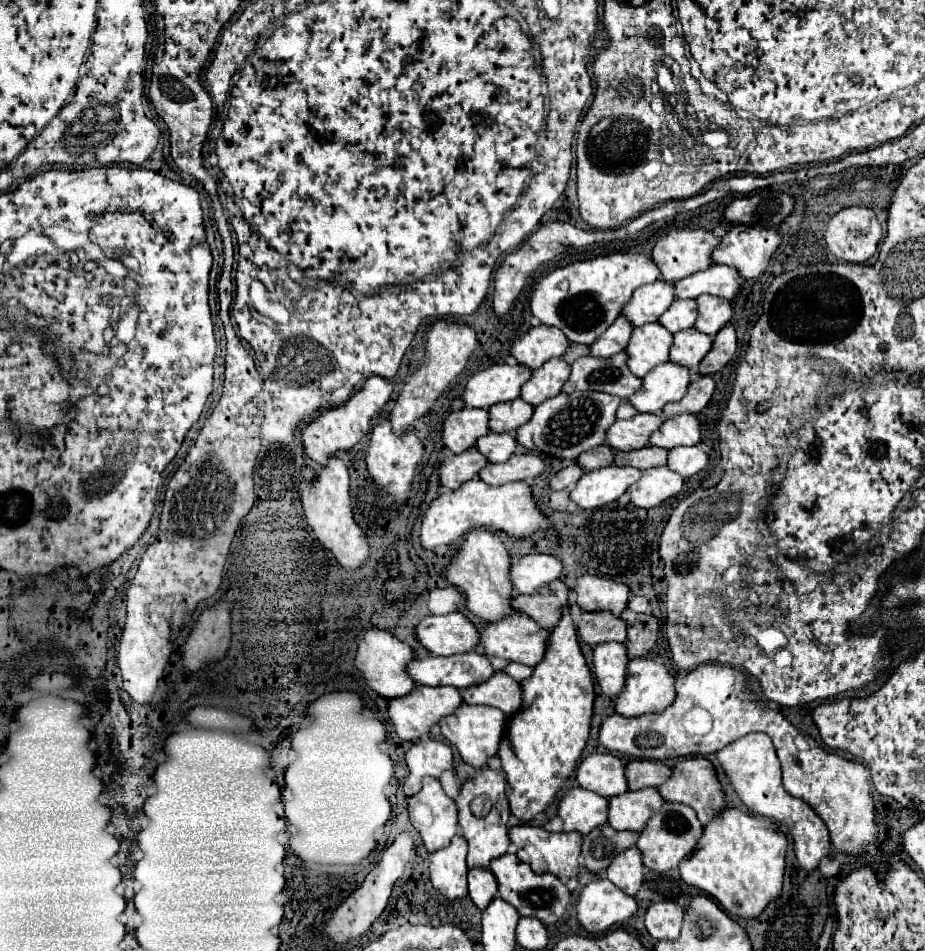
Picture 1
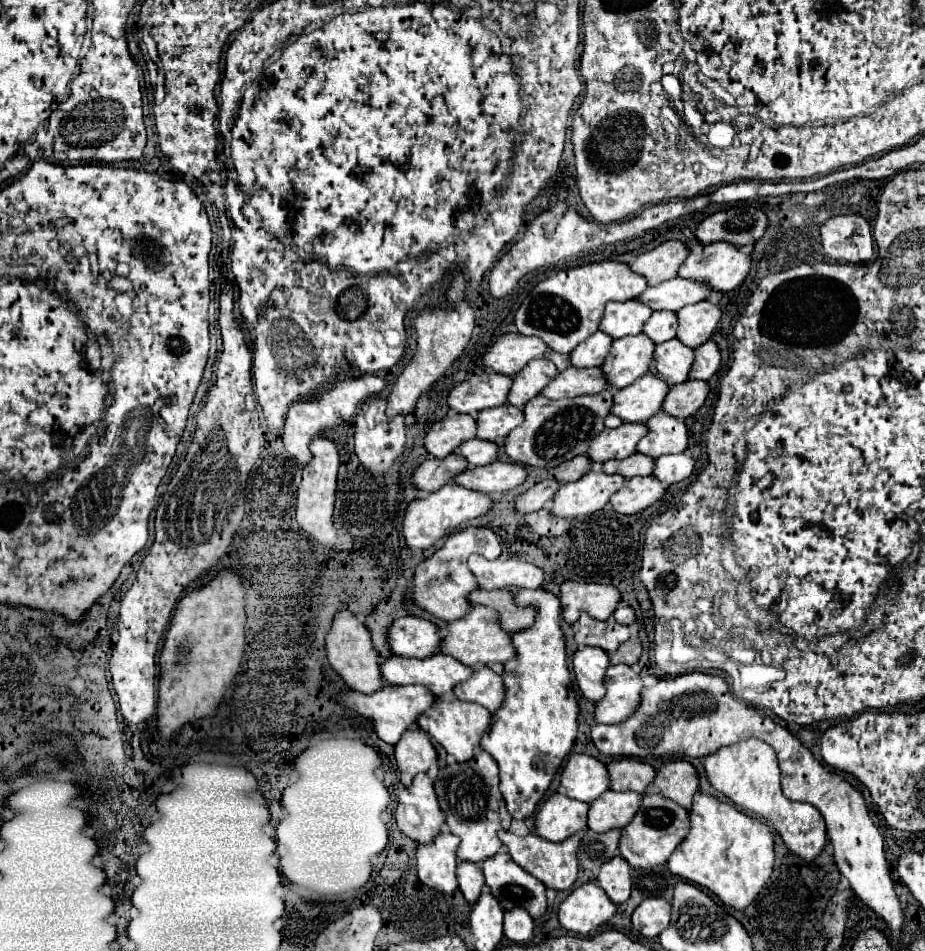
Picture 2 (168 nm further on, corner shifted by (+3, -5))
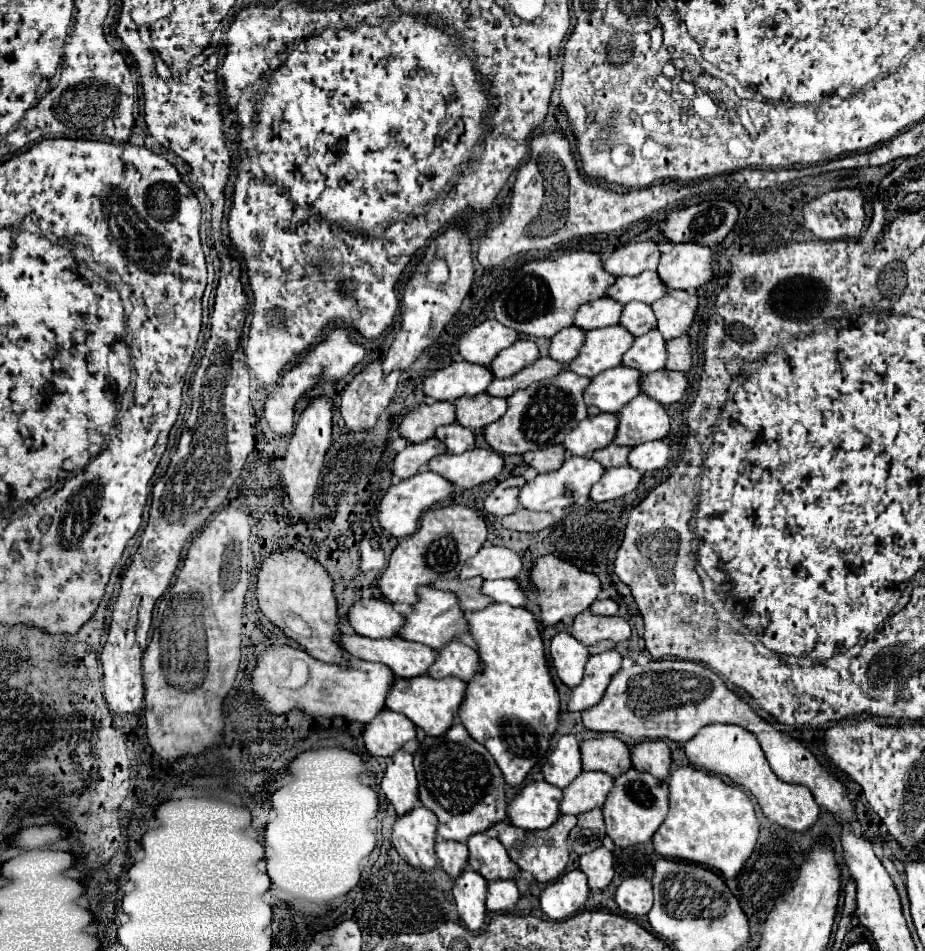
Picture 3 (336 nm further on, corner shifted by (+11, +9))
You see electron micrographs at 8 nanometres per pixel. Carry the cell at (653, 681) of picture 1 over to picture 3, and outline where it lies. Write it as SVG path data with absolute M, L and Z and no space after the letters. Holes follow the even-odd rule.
M616 650L590 656L584 670L584 680L570 694L568 710L584 712L596 706L602 700L612 676L620 670L620 666L622 666L622 656Z

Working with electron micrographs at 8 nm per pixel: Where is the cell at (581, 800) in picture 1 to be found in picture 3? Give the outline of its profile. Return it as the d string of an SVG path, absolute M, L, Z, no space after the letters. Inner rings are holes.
M530 782L508 804L510 822L524 830L544 830L560 818L562 790L548 782Z

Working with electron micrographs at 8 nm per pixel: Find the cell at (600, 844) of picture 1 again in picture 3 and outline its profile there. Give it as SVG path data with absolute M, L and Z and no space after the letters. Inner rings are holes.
M594 808L590 812L584 812L578 816L578 824L570 832L572 850L582 856L602 846L602 840L606 836L604 828L604 816L600 808Z

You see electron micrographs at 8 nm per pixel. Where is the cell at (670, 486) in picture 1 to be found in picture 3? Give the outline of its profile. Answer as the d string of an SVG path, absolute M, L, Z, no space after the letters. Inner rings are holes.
M620 466L620 468L608 468L596 486L592 486L590 498L594 502L606 502L614 498L622 498L636 490L636 486L642 480L642 472L632 466Z

